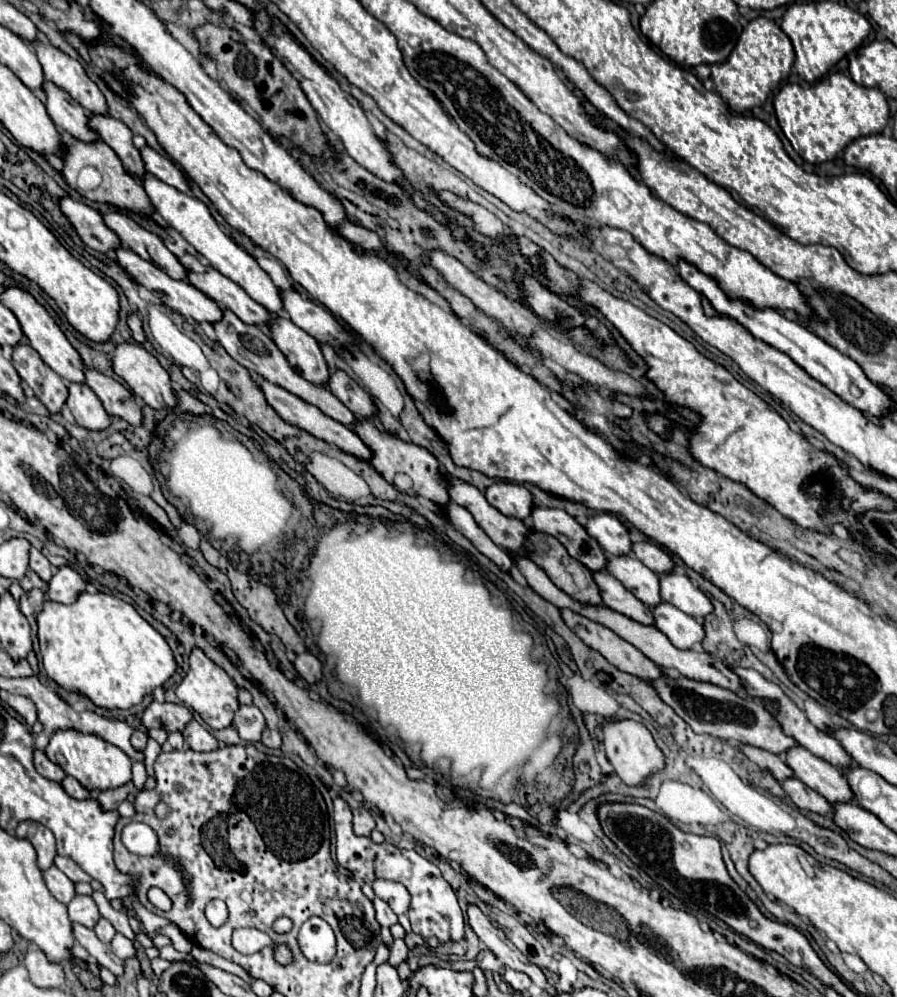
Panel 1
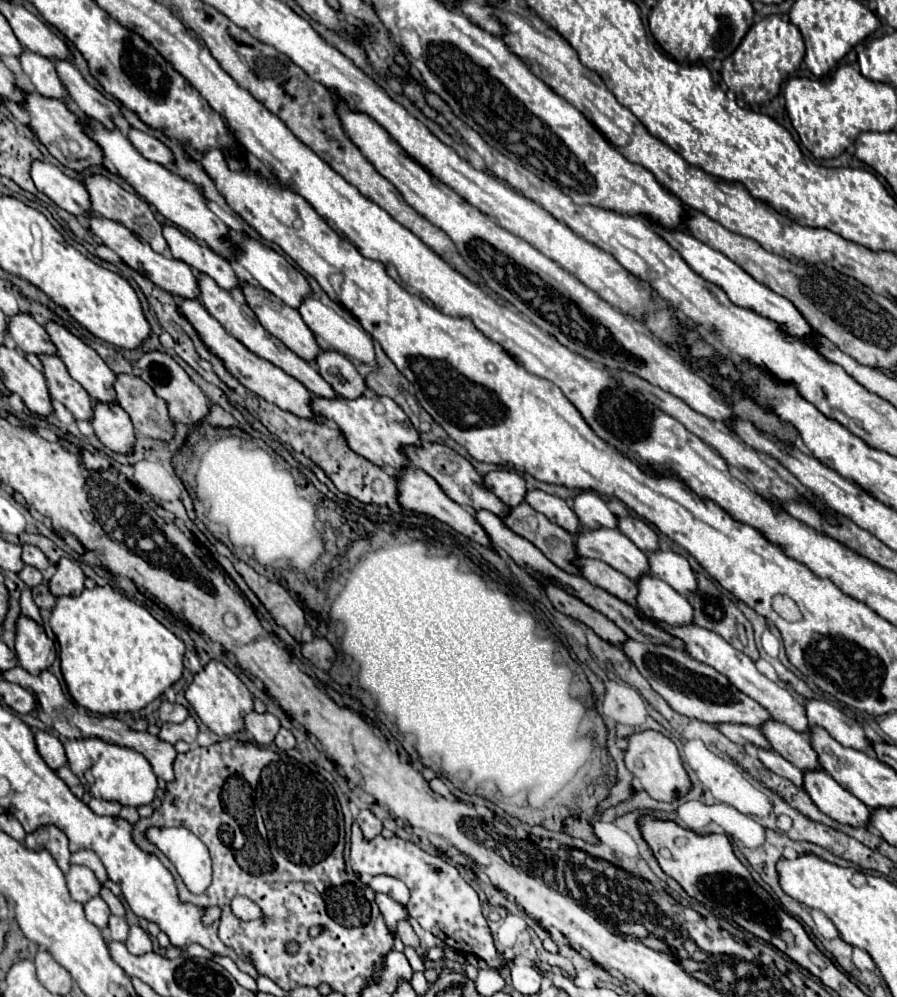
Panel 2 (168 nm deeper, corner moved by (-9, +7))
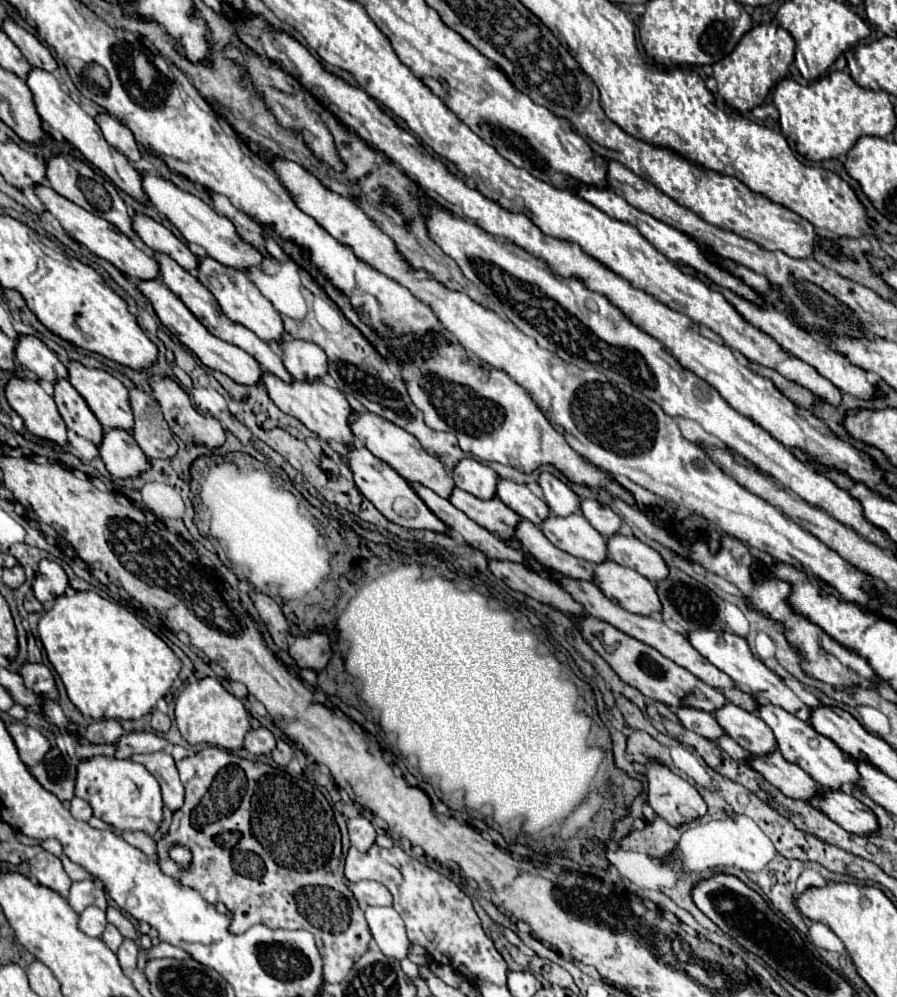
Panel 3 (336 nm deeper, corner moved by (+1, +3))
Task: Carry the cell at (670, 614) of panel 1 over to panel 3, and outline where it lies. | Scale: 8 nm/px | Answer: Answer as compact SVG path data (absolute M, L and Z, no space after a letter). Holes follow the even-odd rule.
M604 560L600 564L594 564L592 576L602 594L628 612L642 616L648 616L654 610L660 612L660 600L654 584L636 570L620 566L612 560Z

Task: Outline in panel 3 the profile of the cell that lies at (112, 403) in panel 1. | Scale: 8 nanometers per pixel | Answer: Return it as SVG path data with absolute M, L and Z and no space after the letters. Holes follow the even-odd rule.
M130 390L130 402L134 408L134 440L144 450L148 458L172 458L178 450L178 444L174 440L174 434L170 432L160 404L156 400L142 392L142 390Z

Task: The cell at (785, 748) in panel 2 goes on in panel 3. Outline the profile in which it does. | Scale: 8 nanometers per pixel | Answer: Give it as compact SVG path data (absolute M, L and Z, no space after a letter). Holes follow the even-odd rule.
M728 700L714 712L714 718L734 742L750 752L762 752L764 756L778 748L778 744L774 744L774 734L766 728L766 724L762 724L762 720L758 720L758 716Z

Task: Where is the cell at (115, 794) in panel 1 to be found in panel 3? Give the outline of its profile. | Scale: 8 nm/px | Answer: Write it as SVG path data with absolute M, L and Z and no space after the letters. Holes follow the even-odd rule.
M78 796L72 798L72 802L70 802L70 812L72 812L72 816L74 816L76 820L88 822L88 820L92 818L92 808L90 808L90 804L88 804L86 800L78 798Z

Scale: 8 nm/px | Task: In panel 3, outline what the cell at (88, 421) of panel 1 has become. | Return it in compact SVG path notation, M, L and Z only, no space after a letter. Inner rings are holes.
M108 430L100 446L100 458L114 478L138 478L150 470L146 454L138 448L132 434L122 430Z

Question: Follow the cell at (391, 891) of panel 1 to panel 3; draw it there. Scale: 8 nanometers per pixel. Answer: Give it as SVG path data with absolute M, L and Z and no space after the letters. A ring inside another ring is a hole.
M356 882L352 886L352 894L358 900L358 904L364 906L390 906L390 892L386 892L386 888L382 888L382 884L374 884L374 882Z

